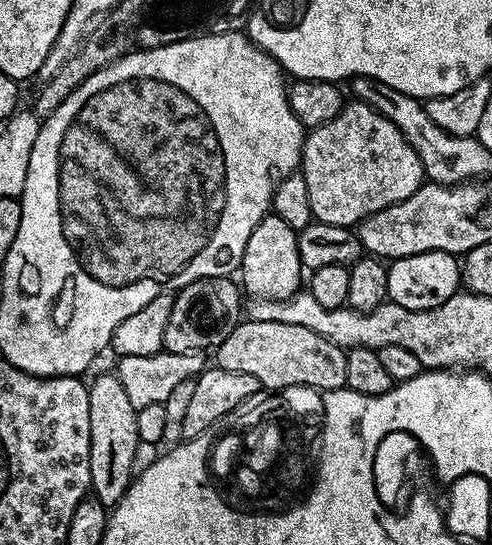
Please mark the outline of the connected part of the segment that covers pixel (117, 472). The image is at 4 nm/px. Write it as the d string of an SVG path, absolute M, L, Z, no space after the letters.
M117 374L98 376L88 384L88 426L90 427L90 486L93 499L107 509L119 504L130 489L135 475L134 459L138 456L140 441L136 434L136 414L128 393Z

